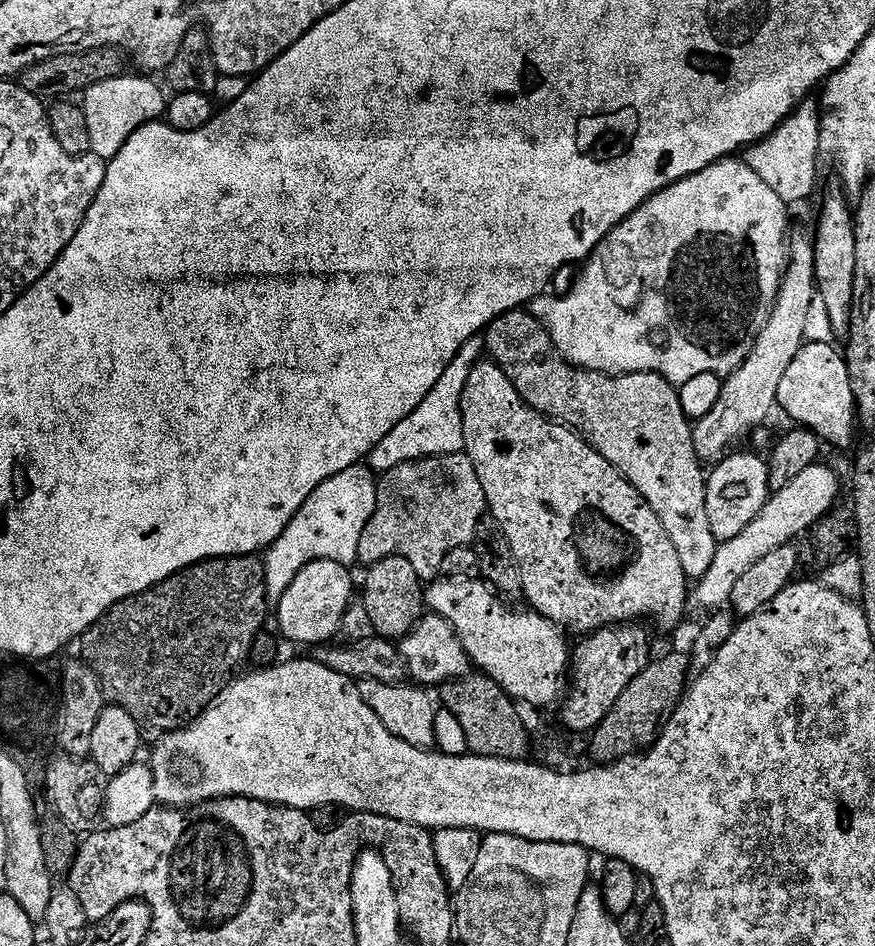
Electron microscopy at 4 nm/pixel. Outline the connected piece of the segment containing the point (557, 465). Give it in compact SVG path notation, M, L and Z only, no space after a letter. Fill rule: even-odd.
M484 358L481 364L474 365L469 372L466 372L460 409L464 431L464 452L470 458L470 462L474 462L474 470L478 470L478 478L482 482L482 490L486 494L488 503L487 511L498 522L498 526L502 526L502 534L506 534L510 542L510 550L514 550L514 558L518 562L520 571L519 587L524 588L524 596L532 603L529 605L535 611L548 620L553 620L565 630L573 628L576 632L581 631L580 633L585 631L584 620L589 624L587 626L589 629L595 630L621 622L640 622L645 619L643 616L657 620L664 628L672 628L683 618L684 611L688 608L688 600L690 604L690 581L682 570L682 562L678 562L678 553L674 551L674 542L670 542L670 534L666 534L658 514L650 510L646 498L642 498L642 494L634 490L631 482L618 469L610 466L610 462L606 462L602 454L598 454L598 450L591 448L580 433L572 431L566 424L544 416L541 412L535 412L518 394L514 382L510 382L510 378L506 378L503 370L488 358Z

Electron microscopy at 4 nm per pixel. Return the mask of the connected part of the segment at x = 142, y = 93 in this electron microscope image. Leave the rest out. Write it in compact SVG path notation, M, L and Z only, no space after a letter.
M125 74L98 82L83 93L82 107L86 114L86 126L90 130L91 155L101 156L104 161L115 158L126 142L142 126L159 121L166 112L165 89L155 84L155 79L144 74Z

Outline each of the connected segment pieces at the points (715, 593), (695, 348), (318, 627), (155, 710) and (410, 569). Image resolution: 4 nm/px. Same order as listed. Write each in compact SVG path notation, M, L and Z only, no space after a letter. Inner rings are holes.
M817 462L809 466L806 470L795 473L791 477L789 484L784 484L780 489L773 491L768 497L768 501L762 506L758 518L742 530L742 534L734 538L723 541L717 547L714 554L714 562L710 570L695 585L694 600L707 610L720 610L732 599L732 591L738 578L758 562L758 558L766 558L778 546L786 546L793 543L797 538L809 532L827 514L833 511L836 495L840 492L840 480L836 477L836 472L832 468L827 468L824 462Z
M740 158L718 160L706 170L654 194L643 206L634 210L634 214L630 214L617 228L613 228L596 251L587 257L588 269L580 276L580 285L576 288L577 296L561 298L560 312L564 317L560 320L560 332L552 332L556 349L569 364L586 368L589 372L607 372L610 376L622 376L625 372L653 372L677 386L690 382L690 378L695 378L697 374L714 374L727 378L746 362L746 358L754 350L758 334L764 328L769 311L780 293L780 283L784 280L784 270L788 267L788 212L789 205L778 198L778 194L774 194L774 190L770 190L770 186L762 182L759 174Z
M319 560L310 562L298 570L298 578L290 582L290 590L282 594L279 604L274 608L274 620L280 623L280 632L288 640L297 640L300 644L320 646L337 635L349 604L353 603L352 576L347 567L338 562Z
M259 555L250 556L217 556L214 560L203 560L197 564L191 564L183 568L181 572L175 572L169 580L163 580L150 590L140 592L136 596L126 598L113 606L103 618L94 626L90 626L82 637L84 644L83 659L98 674L100 684L104 687L105 697L115 707L126 710L138 722L141 733L152 735L152 738L160 738L169 732L179 732L181 728L187 728L193 720L203 714L208 707L220 696L220 693L228 687L233 679L236 667L252 656L252 647L256 645L256 637L261 635L264 619L270 616L270 605L268 602L268 591L266 590L266 574L264 573L264 562Z
M387 556L382 562L371 565L364 576L362 602L376 627L376 636L366 642L351 646L320 646L315 649L314 659L322 666L354 681L377 680L387 684L401 683L408 676L408 667L400 655L399 647L388 640L399 642L416 629L416 623L426 614L426 588L418 578L418 570L401 556ZM385 636L388 640L380 640Z

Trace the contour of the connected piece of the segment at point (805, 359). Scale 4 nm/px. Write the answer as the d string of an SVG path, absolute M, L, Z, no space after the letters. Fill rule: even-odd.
M814 342L804 343L790 362L790 367L782 377L782 383L778 386L778 398L776 403L779 411L784 411L793 421L793 425L801 428L809 428L815 436L819 436L825 445L833 444L836 448L853 447L852 439L855 438L855 428L858 428L858 417L856 414L856 403L854 402L854 390L850 390L850 370L845 353L836 349L835 343L823 344Z

